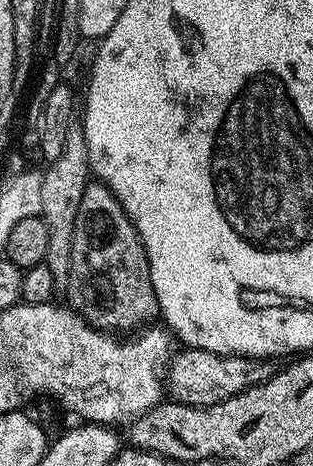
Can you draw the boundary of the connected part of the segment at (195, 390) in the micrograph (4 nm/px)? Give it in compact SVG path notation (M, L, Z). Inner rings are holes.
M196 347L179 349L171 356L167 365L165 391L176 403L190 407L217 405L245 389L255 387L271 378L273 367L266 359L250 359L244 355L218 355Z

